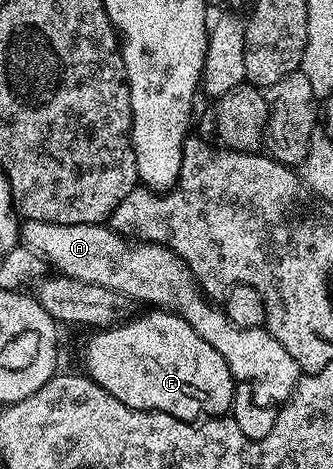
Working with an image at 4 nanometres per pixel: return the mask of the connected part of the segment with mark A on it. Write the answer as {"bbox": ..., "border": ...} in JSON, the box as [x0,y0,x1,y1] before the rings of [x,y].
{"bbox":[21,220,301,407],"border":[[[30,220],[22,223],[21,242],[58,273],[116,290],[124,299],[136,298],[139,302],[148,302],[148,307],[180,314],[201,340],[213,344],[213,348],[225,356],[225,364],[229,364],[236,383],[250,386],[257,404],[274,407],[291,399],[301,377],[301,366],[290,349],[280,339],[279,343],[267,328],[241,328],[230,322],[226,313],[220,307],[218,310],[215,307],[218,305],[212,304],[200,290],[189,267],[166,246],[129,244],[128,239],[110,225],[97,222],[53,224]]]}

